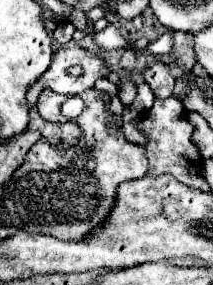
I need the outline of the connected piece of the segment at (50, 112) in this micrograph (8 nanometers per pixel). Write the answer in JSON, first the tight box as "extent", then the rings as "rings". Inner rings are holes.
{"extent":[36,88,66,122],"rings":[[[46,88],[46,90],[40,92],[36,106],[38,106],[40,116],[44,116],[46,120],[50,120],[50,122],[64,122],[66,118],[60,112],[60,104],[62,102],[64,102],[64,96],[60,96],[60,94],[52,92],[50,88]]]}

